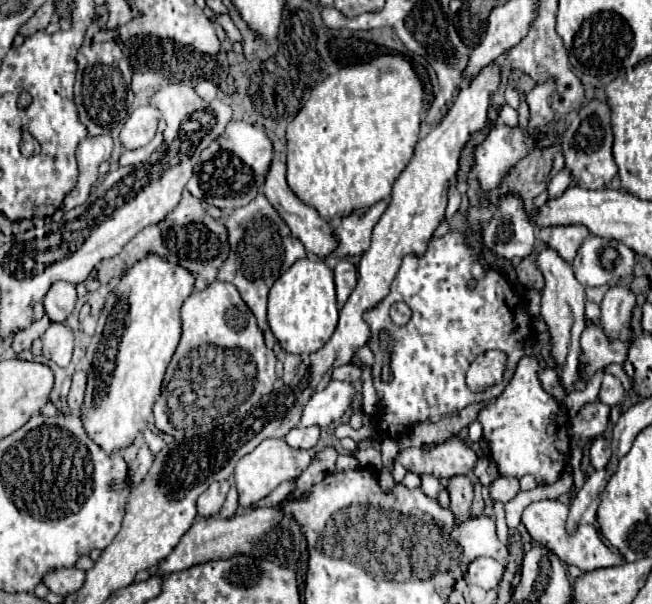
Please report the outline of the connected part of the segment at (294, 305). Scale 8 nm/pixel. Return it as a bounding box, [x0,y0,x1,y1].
[268,259,338,355]

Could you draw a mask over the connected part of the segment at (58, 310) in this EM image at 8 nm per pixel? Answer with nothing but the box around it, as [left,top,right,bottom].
[42,281,76,321]

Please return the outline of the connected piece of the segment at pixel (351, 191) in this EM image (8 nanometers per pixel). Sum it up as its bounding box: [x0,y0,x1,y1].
[286,55,422,221]

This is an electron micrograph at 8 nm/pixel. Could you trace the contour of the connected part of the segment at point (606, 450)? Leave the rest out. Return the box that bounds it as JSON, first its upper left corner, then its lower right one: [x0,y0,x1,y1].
[588,437,612,469]

